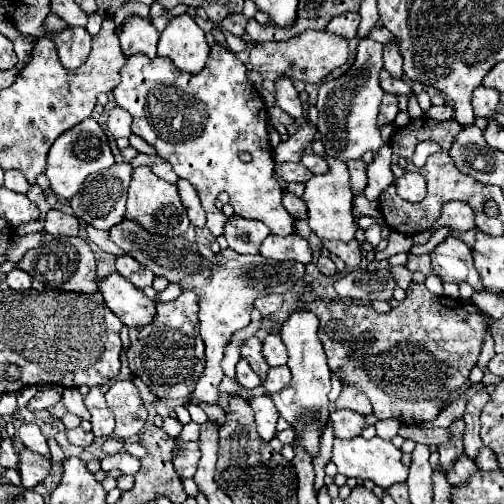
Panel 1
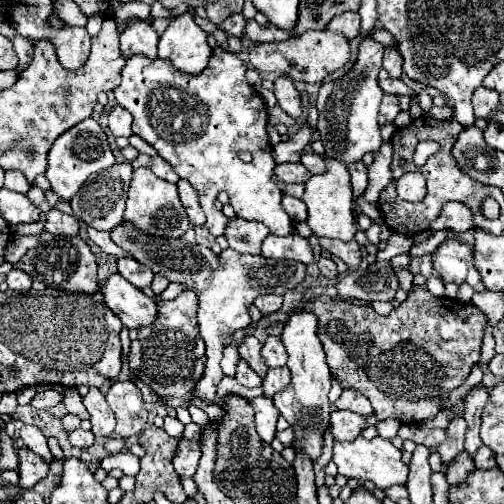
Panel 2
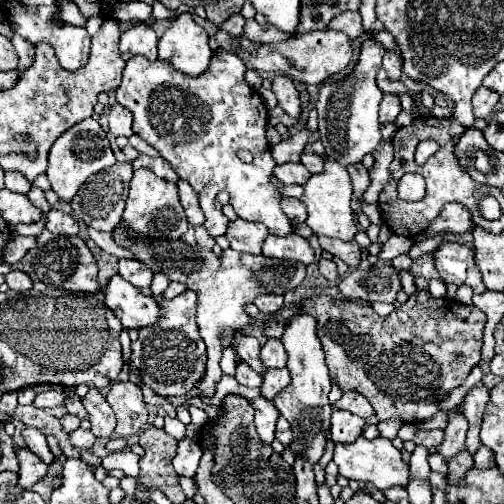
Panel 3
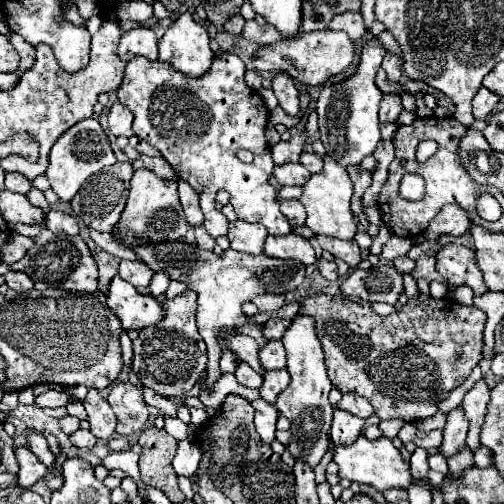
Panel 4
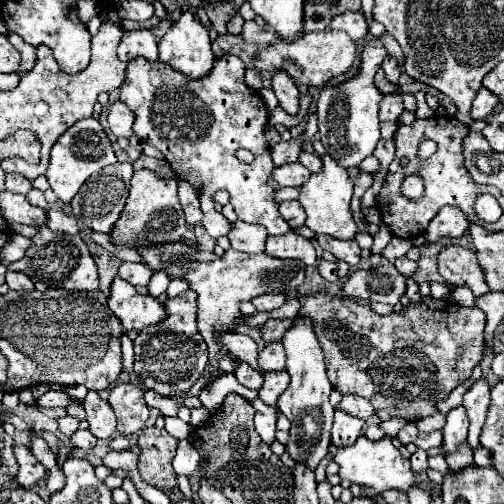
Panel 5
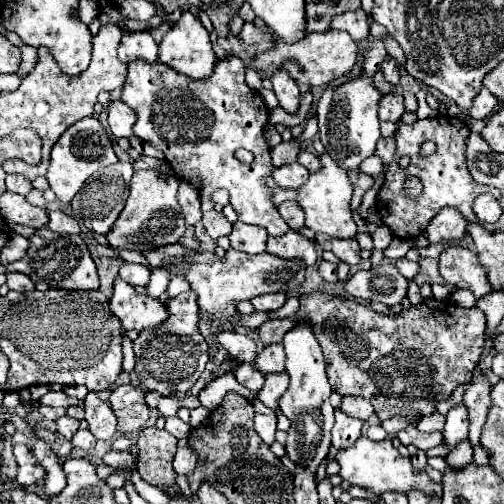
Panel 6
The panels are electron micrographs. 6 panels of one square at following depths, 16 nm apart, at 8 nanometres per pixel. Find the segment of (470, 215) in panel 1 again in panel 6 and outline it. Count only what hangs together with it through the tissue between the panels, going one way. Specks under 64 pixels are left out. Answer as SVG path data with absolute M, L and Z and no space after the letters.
M442 208L442 212L438 212L432 222L426 228L426 238L432 240L432 244L440 244L440 242L454 242L464 238L466 234L466 220L460 216L458 210L454 208Z

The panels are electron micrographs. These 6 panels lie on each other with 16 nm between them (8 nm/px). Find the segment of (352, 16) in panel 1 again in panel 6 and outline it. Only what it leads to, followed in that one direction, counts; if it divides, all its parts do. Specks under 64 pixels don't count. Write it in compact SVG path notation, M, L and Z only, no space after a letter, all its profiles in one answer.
M360 8L354 12L344 12L332 20L334 30L346 30L354 40L364 40L370 36L368 14Z

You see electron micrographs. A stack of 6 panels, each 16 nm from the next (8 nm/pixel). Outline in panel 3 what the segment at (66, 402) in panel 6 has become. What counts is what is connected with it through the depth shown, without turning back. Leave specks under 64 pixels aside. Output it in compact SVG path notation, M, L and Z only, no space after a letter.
M48 390L42 392L34 398L34 406L36 408L54 408L54 406L64 406L66 402L66 392L56 392L56 390Z

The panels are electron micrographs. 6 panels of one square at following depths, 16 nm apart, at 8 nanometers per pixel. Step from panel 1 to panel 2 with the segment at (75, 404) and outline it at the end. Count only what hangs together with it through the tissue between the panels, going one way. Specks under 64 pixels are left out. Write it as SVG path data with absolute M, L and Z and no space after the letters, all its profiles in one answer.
M66 388L66 392L64 392L64 406L66 406L66 410L70 414L76 414L82 420L88 420L90 418L88 416L88 410L82 404L82 396L76 390L72 390L72 388Z

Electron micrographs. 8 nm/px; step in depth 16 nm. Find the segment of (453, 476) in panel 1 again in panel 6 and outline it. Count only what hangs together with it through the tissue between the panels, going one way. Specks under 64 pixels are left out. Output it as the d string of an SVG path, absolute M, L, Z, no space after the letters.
M468 438L460 442L457 447L446 456L445 460L451 468L462 468L462 466L473 462L473 448Z

